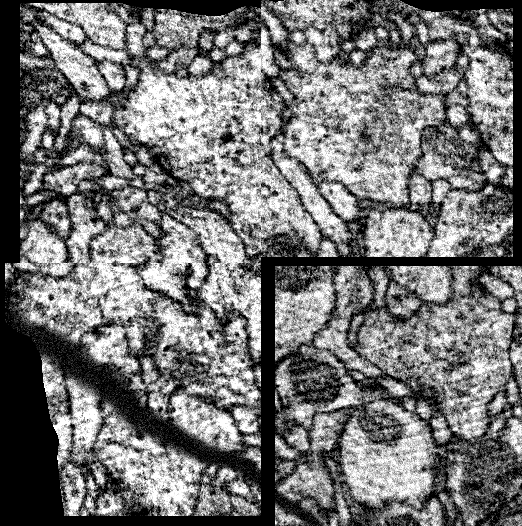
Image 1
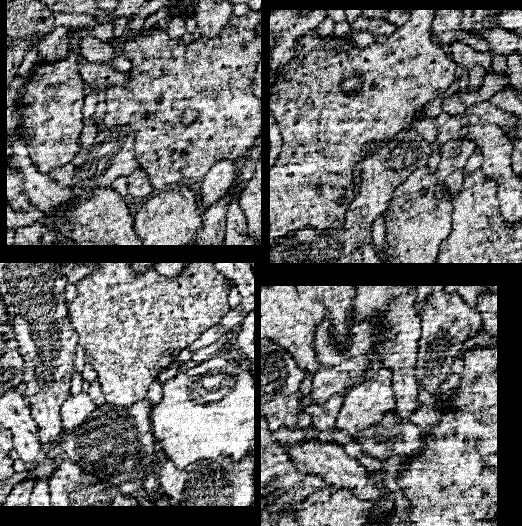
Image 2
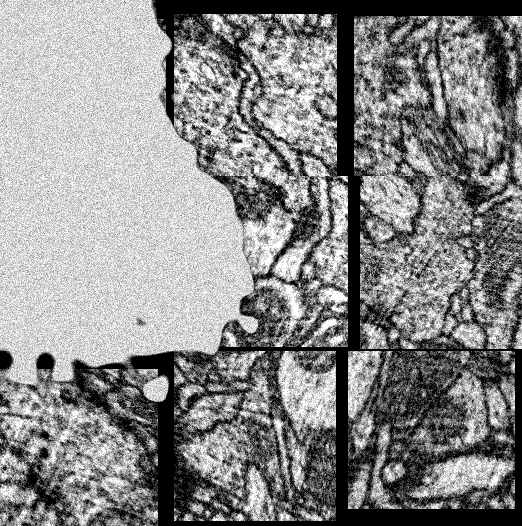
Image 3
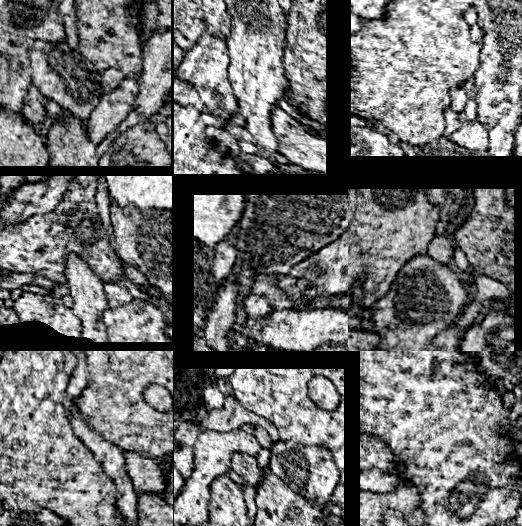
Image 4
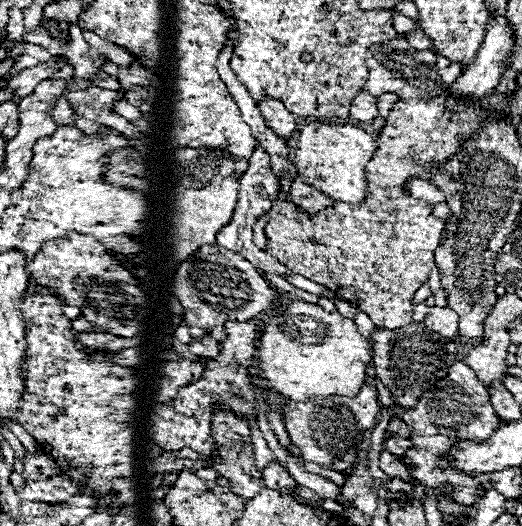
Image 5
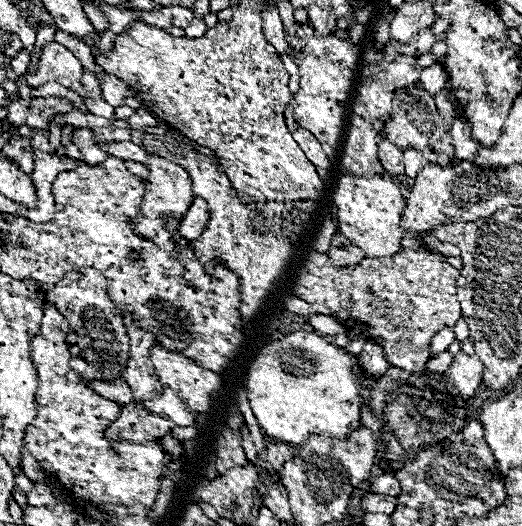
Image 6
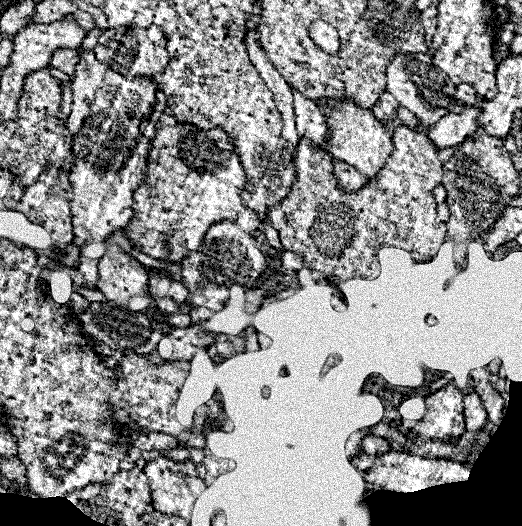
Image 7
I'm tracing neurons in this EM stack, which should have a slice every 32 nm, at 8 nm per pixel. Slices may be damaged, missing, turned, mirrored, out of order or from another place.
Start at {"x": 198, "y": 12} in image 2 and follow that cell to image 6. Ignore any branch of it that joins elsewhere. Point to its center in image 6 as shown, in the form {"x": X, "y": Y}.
{"x": 324, "y": 21}

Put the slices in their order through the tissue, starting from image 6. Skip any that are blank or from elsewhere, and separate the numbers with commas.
6, 1, 5, 2, 3, 4, 7

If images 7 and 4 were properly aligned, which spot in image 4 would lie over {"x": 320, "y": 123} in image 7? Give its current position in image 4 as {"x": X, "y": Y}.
{"x": 161, "y": 479}

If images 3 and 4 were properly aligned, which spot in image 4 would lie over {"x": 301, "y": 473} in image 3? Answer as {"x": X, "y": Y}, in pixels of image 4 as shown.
{"x": 133, "y": 248}

